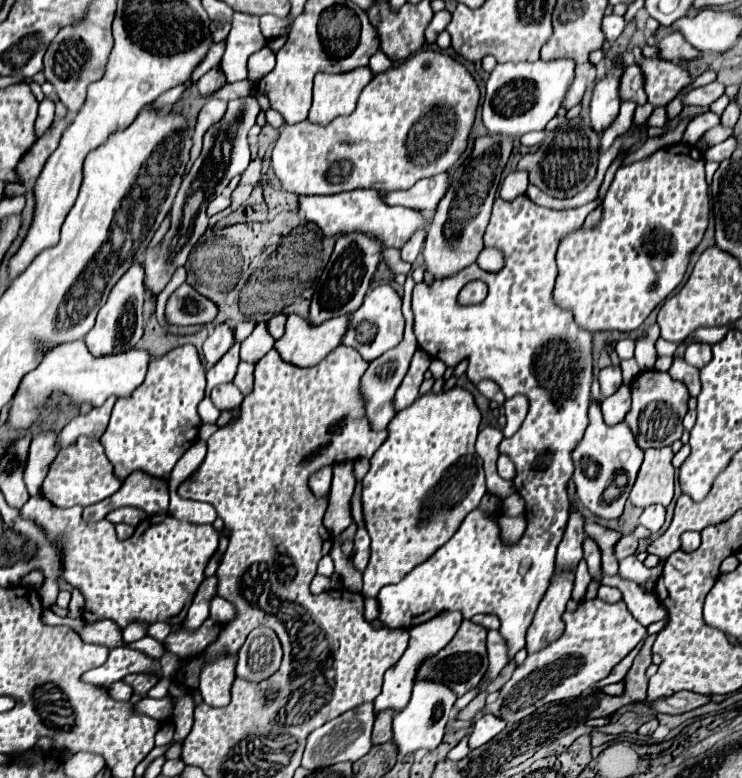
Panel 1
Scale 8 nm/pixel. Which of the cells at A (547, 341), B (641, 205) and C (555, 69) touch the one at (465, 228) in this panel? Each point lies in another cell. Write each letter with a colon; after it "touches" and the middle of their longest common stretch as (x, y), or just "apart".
A: touches (487, 224)
B: apart
C: touches (502, 136)

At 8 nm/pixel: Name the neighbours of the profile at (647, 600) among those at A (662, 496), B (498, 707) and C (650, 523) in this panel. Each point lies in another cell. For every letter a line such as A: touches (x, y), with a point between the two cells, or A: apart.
A: apart
B: touches (633, 614)
C: apart

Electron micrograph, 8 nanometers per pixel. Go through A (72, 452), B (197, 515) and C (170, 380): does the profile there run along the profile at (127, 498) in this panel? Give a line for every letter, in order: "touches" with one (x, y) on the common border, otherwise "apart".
A: touches (104, 498)
B: touches (168, 500)
C: touches (144, 472)

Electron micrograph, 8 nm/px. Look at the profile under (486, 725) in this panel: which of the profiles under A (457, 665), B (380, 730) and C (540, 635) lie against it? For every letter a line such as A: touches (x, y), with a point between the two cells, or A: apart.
A: apart
B: apart
C: apart

